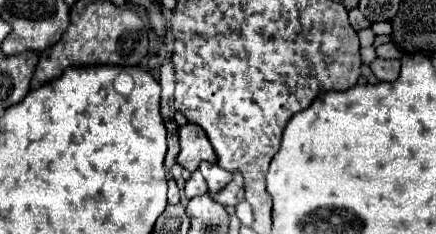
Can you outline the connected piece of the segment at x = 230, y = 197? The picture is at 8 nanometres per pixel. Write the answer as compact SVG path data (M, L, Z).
M235 174L233 180L223 190L219 190L217 194L209 194L209 196L213 200L217 200L219 204L223 204L225 208L237 206L243 200L243 178L241 178L241 174Z

